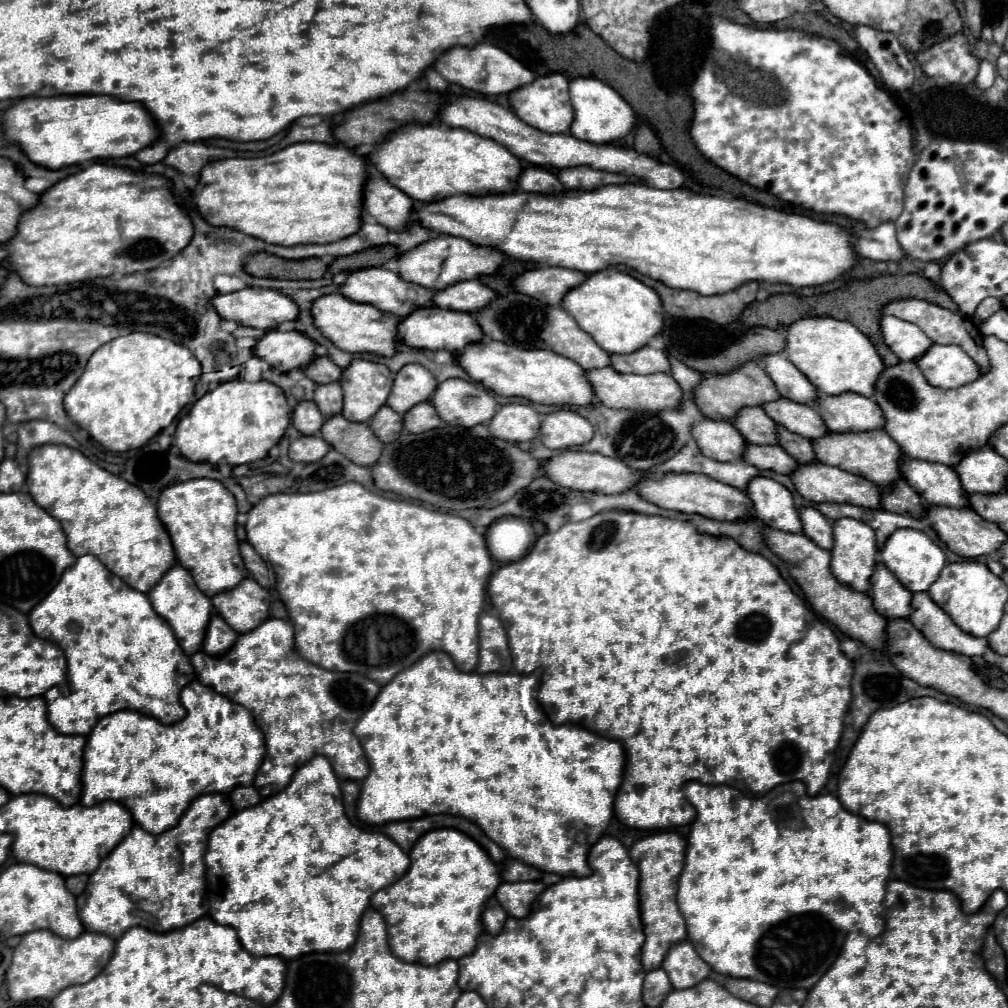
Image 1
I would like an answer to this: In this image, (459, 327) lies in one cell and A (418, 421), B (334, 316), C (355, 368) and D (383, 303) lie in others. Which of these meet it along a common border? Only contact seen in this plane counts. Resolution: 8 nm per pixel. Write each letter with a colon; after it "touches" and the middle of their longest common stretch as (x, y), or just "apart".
A: apart
B: touches (396, 331)
C: apart
D: touches (415, 308)

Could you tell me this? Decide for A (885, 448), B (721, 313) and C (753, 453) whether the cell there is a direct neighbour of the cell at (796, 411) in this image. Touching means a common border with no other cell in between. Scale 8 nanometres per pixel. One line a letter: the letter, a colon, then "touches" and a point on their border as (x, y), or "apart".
A: touches (817, 436)
B: apart
C: apart

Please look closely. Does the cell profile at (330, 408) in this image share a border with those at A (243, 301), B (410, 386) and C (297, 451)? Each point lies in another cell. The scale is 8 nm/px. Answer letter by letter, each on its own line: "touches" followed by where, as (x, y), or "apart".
A: apart
B: apart
C: apart

